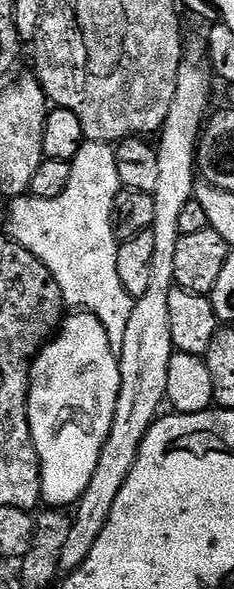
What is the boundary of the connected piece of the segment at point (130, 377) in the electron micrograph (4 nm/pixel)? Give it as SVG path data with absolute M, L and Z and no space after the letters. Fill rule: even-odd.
M182 58L175 85L175 101L171 101L171 113L167 113L167 121L159 132L161 144L157 143L155 147L159 159L159 181L152 193L155 221L151 230L155 237L155 258L151 261L151 285L147 293L143 293L143 297L134 302L127 334L123 337L123 349L119 352L119 405L115 407L115 421L111 425L111 433L107 437L103 453L99 455L99 465L95 467L91 485L75 504L77 515L72 516L72 527L61 561L61 571L65 573L76 571L87 553L91 553L95 541L99 541L99 533L103 533L103 525L107 525L107 517L111 517L115 497L119 497L119 489L123 489L139 457L143 437L159 418L161 403L163 407L166 402L167 365L171 365L171 357L175 354L167 297L171 297L175 286L175 245L182 236L179 217L183 217L183 205L187 205L187 201L195 195L197 145L211 111L209 98L213 95L213 83L215 84L215 76L208 62L200 63L197 59Z

